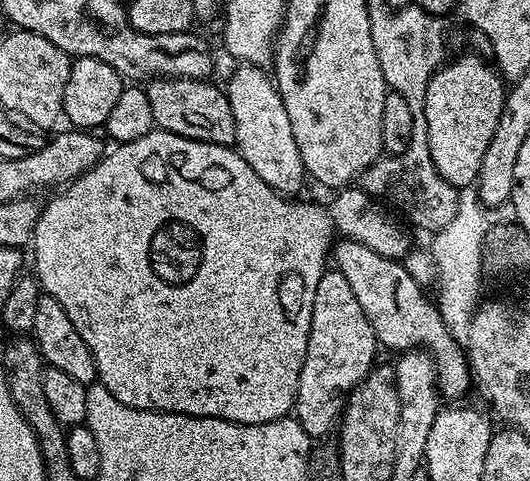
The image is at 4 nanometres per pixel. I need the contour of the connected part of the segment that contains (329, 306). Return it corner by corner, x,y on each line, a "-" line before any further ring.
337,269
324,271
313,297
309,345
305,349
293,408
294,418
299,420
307,435
318,437
336,430
348,395
366,378
376,362
375,347
373,325
369,317
365,317
365,309
361,309
353,289
349,289
349,281
345,281

